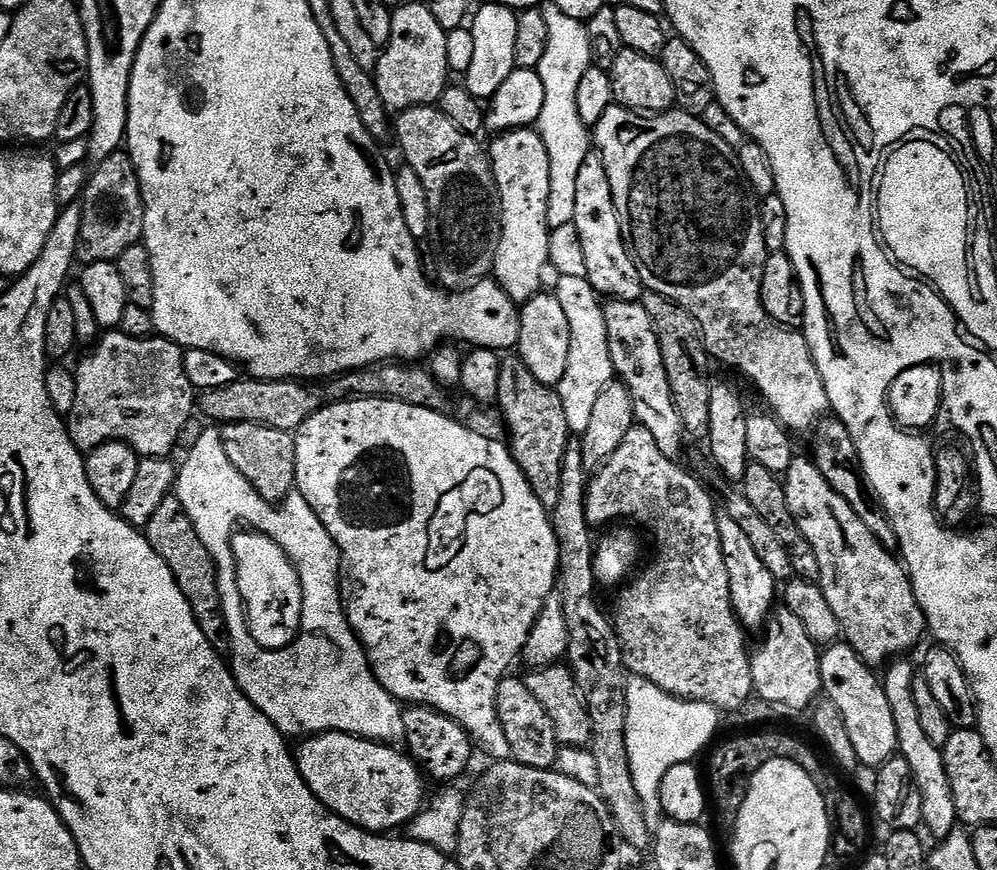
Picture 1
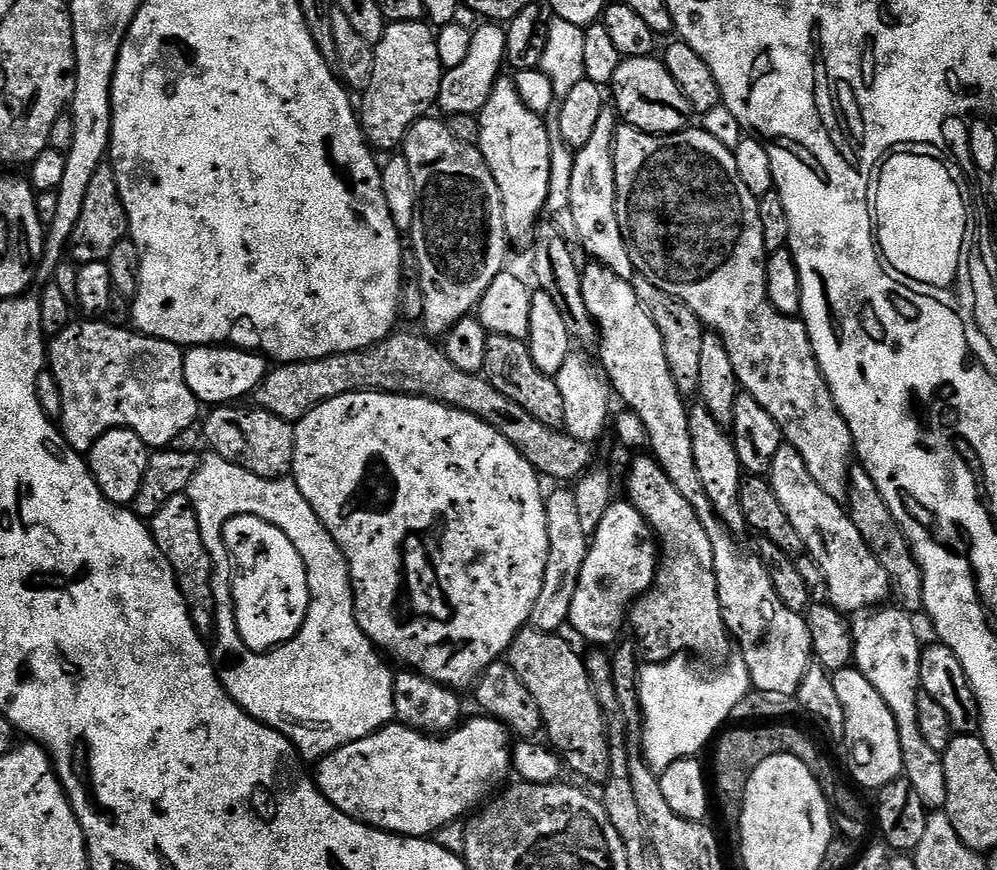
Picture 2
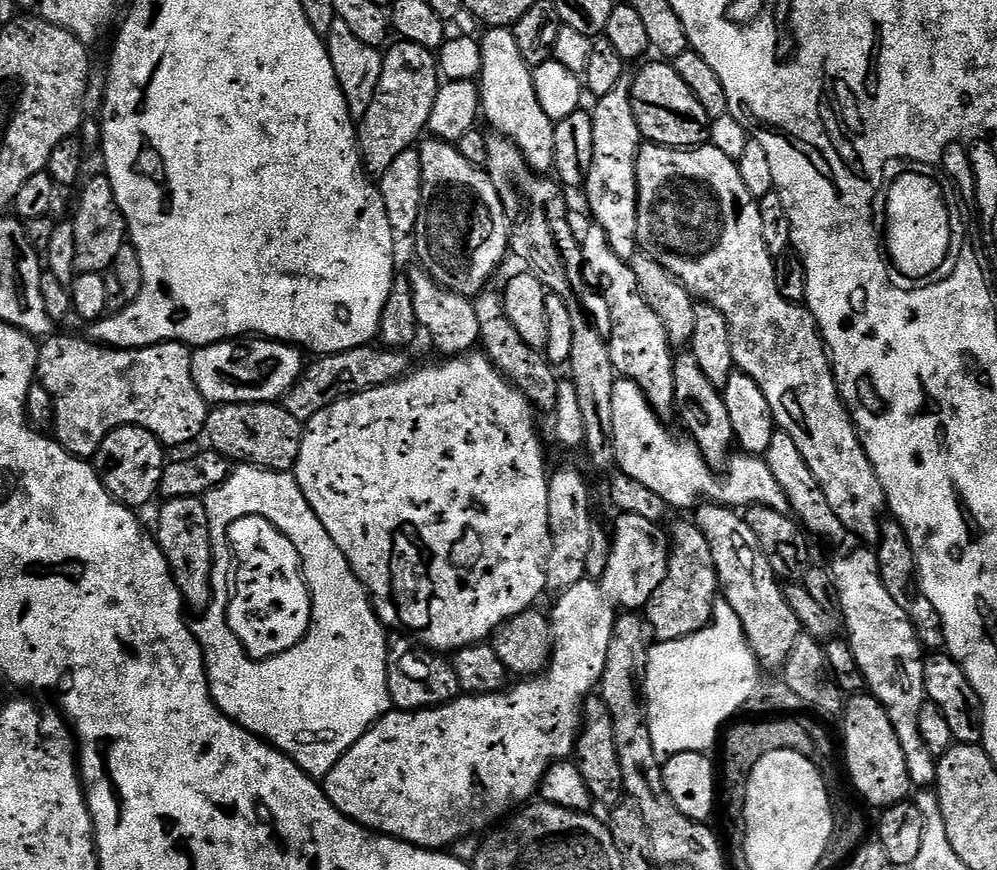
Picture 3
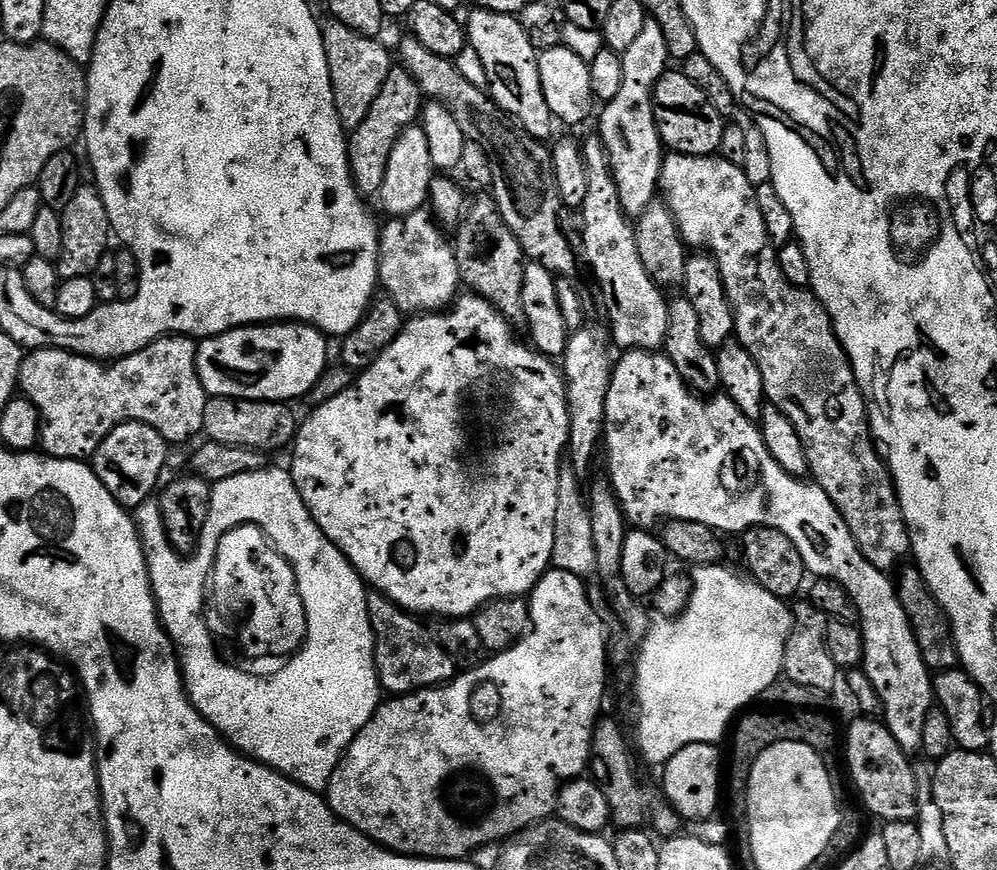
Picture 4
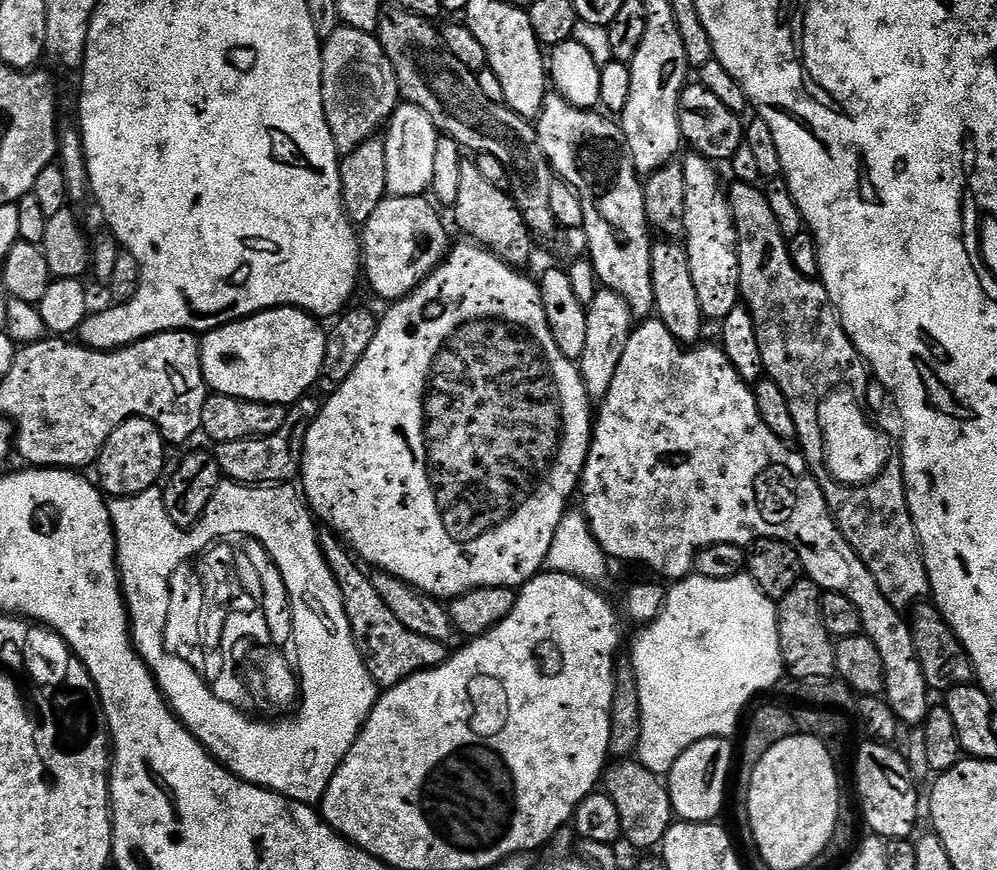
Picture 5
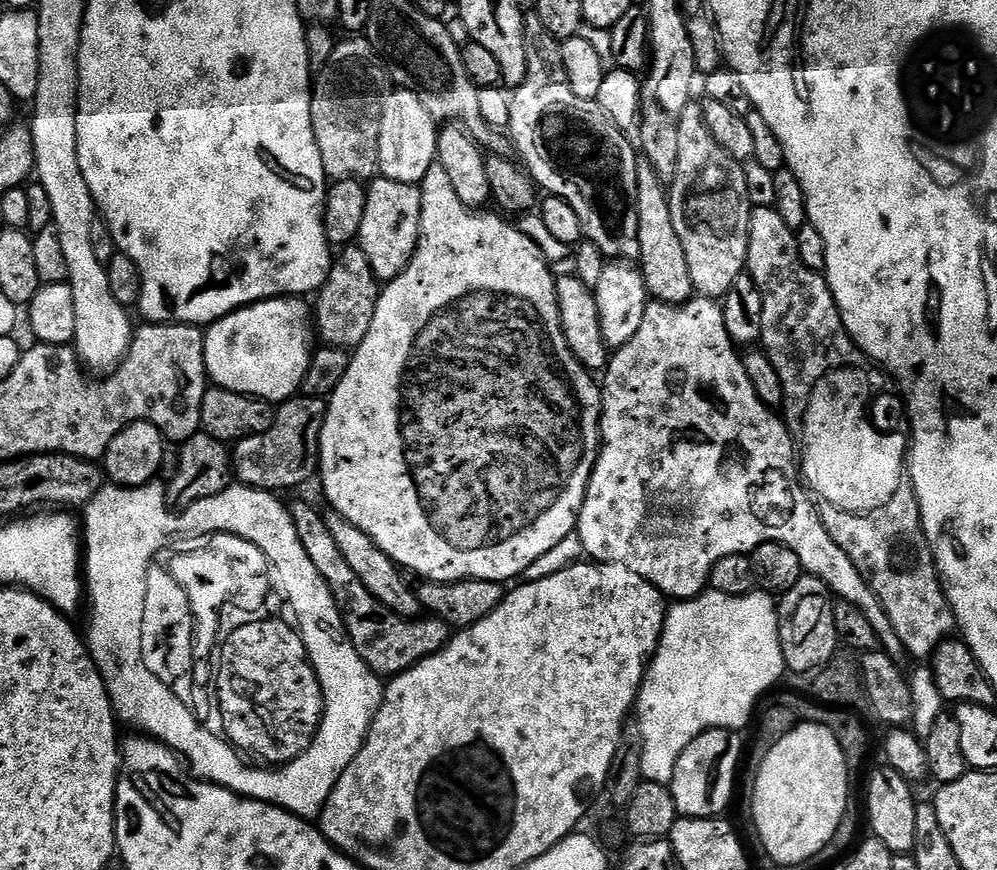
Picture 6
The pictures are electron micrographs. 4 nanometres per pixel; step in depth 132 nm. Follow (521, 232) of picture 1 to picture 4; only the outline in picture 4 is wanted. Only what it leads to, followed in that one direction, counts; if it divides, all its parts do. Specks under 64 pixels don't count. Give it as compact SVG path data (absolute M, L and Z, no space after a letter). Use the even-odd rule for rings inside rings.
M479 10L471 14L473 16L466 20L466 40L478 58L482 58L486 88L493 102L507 116L513 116L535 140L551 141L554 117L543 97L538 53L530 38L526 38L526 30L522 30L516 16Z

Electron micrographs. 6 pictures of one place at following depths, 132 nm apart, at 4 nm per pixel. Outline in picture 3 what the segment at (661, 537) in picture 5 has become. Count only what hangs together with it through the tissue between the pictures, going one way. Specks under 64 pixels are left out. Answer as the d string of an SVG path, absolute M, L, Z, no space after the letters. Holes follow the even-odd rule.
M617 379L614 386L612 411L614 421L614 450L616 451L616 462L619 471L625 476L634 478L634 482L642 482L642 486L647 486L649 490L654 490L654 494L659 494L667 502L669 509L688 508L688 510L692 510L695 509L697 504L707 498L709 501L718 504L727 504L728 507L737 510L747 510L754 504L761 504L762 506L770 506L779 512L789 511L786 494L782 490L782 486L778 486L774 474L770 474L770 466L767 459L747 454L736 454L728 461L726 471L723 474L717 474L702 458L698 446L691 438L679 440L664 425L667 423L662 419L660 413L655 408L652 408L646 398L646 394L642 394L640 387L632 380ZM864 551L868 552L852 552L830 564L830 571L836 575L840 587L840 612L846 639L862 670L867 691L888 711L890 722L898 734L898 742L902 746L902 754L906 754L906 770L910 774L910 782L917 789L928 790L936 782L938 758L930 754L926 742L922 742L920 729L920 711L926 702L926 652L916 636L916 628L910 618L902 610L902 606L898 606L898 602L890 598L890 590L886 590L880 576L880 563L876 561L875 551Z

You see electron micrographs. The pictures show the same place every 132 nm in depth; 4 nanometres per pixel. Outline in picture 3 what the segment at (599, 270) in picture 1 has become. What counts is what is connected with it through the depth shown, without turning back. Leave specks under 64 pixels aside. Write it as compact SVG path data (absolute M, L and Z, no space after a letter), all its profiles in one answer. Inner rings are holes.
M622 82L610 90L610 94L599 97L595 101L596 108L591 109L594 126L594 162L590 162L590 174L585 178L582 192L588 195L587 211L594 217L595 227L604 231L612 249L618 258L631 261L638 255L638 186L636 185L636 159L642 147L640 127L634 118L632 90Z

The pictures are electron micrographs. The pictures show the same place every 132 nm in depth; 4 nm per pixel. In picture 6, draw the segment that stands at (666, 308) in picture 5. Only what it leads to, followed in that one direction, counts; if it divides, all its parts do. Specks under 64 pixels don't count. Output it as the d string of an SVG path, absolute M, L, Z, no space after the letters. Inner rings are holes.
M640 158L636 161L638 178L638 246L640 259L638 267L644 275L649 297L662 304L685 304L693 299L694 289L690 278L690 265L686 263L686 253L682 250L682 241L674 230L674 221L670 218L668 188L654 174L650 162Z

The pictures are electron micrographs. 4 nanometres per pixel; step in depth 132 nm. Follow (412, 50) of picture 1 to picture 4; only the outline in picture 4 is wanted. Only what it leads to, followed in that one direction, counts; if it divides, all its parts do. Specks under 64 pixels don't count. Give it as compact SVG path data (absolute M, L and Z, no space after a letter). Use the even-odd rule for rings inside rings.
M393 67L392 73L382 86L382 94L374 98L374 106L370 106L370 114L366 114L366 122L362 126L351 129L348 136L348 161L352 171L352 181L365 198L379 197L382 182L386 182L386 166L390 158L390 150L398 142L398 138L407 128L413 127L421 119L426 107L426 97L420 91L418 82L403 67Z

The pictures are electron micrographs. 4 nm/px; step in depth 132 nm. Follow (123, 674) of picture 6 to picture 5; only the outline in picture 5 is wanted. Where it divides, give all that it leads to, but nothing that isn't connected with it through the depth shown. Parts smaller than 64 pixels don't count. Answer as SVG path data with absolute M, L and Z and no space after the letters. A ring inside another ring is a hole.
M221 482L216 488L216 493L210 498L200 521L192 528L186 529L174 526L174 522L170 522L164 509L164 493L159 487L146 490L137 496L115 497L109 503L108 513L112 519L112 533L116 536L116 566L120 569L120 587L124 589L124 604L128 608L128 627L132 634L132 644L136 648L136 653L144 659L144 665L156 677L156 682L160 685L160 691L167 697L172 713L218 763L229 768L238 778L271 792L277 792L279 796L285 796L288 800L319 805L324 799L328 783L352 749L352 743L358 738L365 722L368 721L372 707L376 705L378 685L360 656L353 621L349 620L346 614L336 576L330 570L320 549L317 521L302 499L301 493L297 489L295 492L292 486L253 486ZM240 532L252 532L252 536L260 536L260 540L264 540L264 544L272 548L272 556L280 560L280 568L284 568L284 576L280 572L276 572L276 576L280 576L280 584L284 584L288 616L294 620L294 664L298 669L298 688L302 693L302 703L295 715L279 722L265 722L263 719L253 718L235 705L228 704L216 695L209 681L207 684L200 672L192 676L192 672L188 672L184 664L166 659L164 651L160 648L160 628L164 628L164 612L168 612L164 579L168 577L168 572L172 572L172 568L176 568L176 564L180 564L180 560L192 560L199 552L205 552L204 561L198 564L198 575L204 584L204 603L208 615L206 624L207 627L213 628L213 633L219 634L224 631L222 618L230 618L232 612L250 614L250 618L268 616L268 592L264 592L264 579L254 574L252 562L248 558L242 558L238 548L234 548L234 540L227 540L230 534ZM217 542L223 542L228 550L218 550L217 554L211 548Z

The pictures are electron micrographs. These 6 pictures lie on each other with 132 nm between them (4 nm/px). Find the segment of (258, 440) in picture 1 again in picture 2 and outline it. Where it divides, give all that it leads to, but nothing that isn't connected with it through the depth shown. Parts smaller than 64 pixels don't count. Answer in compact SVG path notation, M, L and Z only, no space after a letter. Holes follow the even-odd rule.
M216 406L212 412L203 417L203 443L213 453L234 466L242 466L242 470L250 470L250 474L258 474L258 478L267 480L285 479L292 471L294 462L295 427L289 421L278 418L278 414L270 414L266 410L249 406Z

